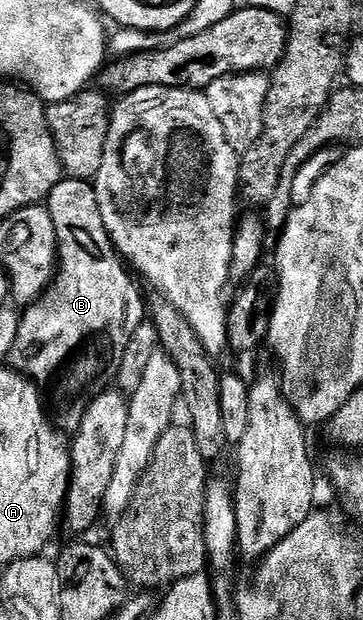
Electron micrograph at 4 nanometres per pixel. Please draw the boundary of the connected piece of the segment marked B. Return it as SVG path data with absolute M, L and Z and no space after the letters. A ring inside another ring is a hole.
M65 177L52 189L46 205L52 213L56 229L58 269L44 297L23 311L20 338L32 338L28 342L28 354L32 358L68 358L68 371L56 382L52 402L50 398L50 410L54 415L55 425L61 431L76 432L92 402L98 400L98 396L102 396L119 379L120 365L124 363L128 345L146 320L146 298L144 302L136 287L137 279L130 273L129 267L116 250L116 245L110 240L106 224L102 224L98 196L87 181Z

